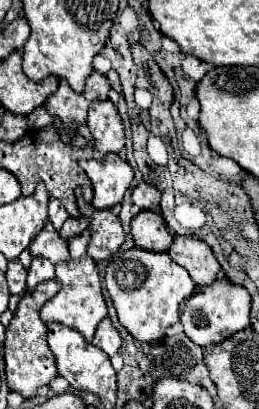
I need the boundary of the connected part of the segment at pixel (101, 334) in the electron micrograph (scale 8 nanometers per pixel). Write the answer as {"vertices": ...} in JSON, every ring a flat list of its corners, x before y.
{"vertices":[[106,317,106,319,100,323,100,327,98,327,92,343,94,343,98,349,104,349,104,353,106,353,108,357,112,357,112,355,118,353,118,349,120,349,120,345,122,345,122,337,120,337,120,333,114,329,114,325,110,323,110,319]]}

